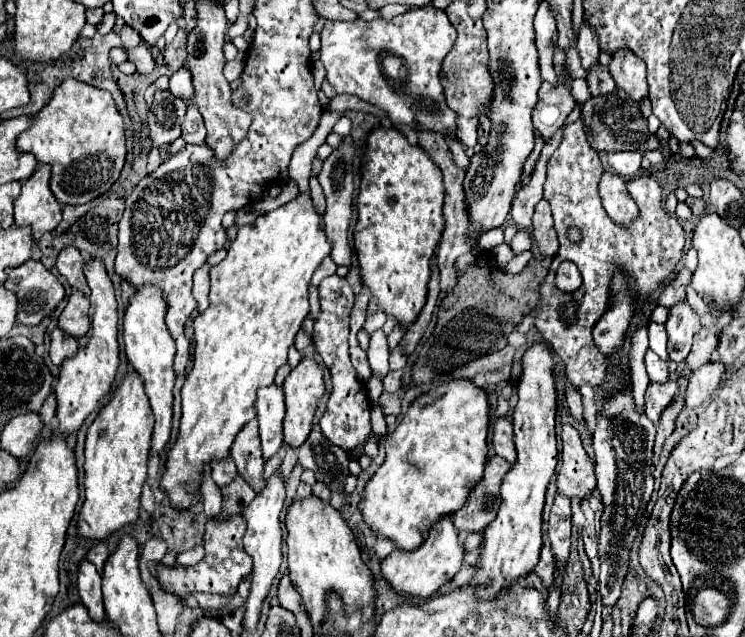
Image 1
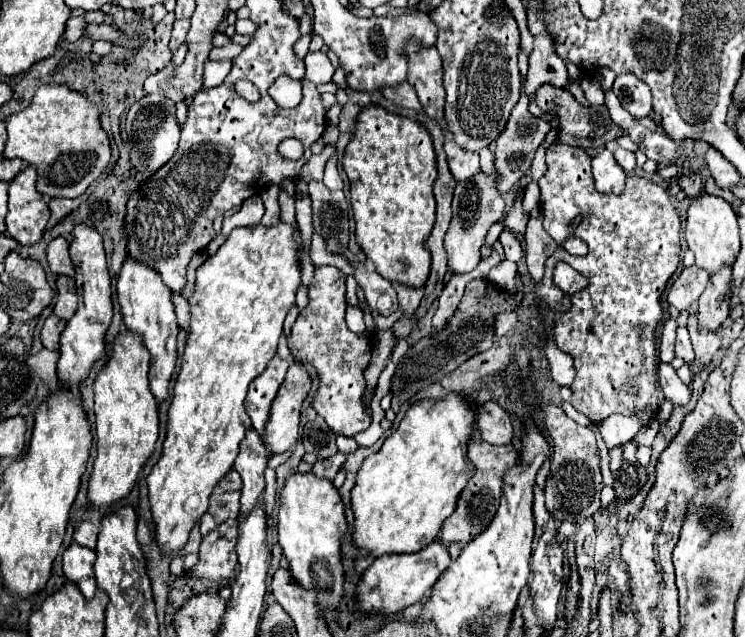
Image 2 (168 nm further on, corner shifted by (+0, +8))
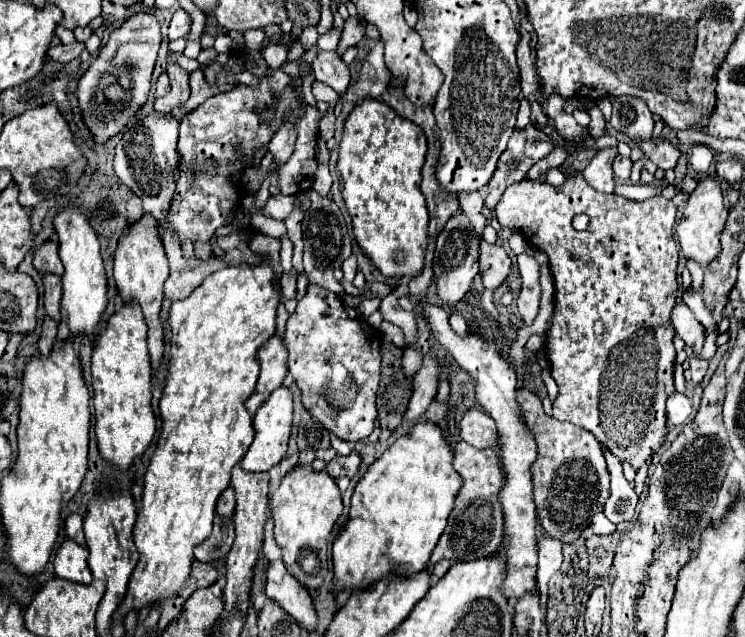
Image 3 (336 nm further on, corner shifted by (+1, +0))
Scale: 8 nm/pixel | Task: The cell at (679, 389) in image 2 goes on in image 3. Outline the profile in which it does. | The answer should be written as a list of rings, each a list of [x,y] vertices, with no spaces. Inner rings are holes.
[[[674,391],[666,401],[666,411],[668,411],[668,423],[670,425],[682,425],[692,415],[692,403],[684,393]]]

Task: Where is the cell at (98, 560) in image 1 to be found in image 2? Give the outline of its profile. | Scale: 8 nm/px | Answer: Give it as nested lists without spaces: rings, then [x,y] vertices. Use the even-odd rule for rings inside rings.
[[[81,521],[73,533],[73,539],[83,545],[83,547],[89,547],[89,549],[95,549],[95,543],[97,543],[97,533],[99,533],[99,527],[89,523],[89,521]]]

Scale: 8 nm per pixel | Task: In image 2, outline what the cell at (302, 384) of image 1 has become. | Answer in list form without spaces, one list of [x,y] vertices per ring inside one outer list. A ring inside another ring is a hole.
[[[293,363],[279,387],[275,401],[271,403],[271,413],[267,419],[267,429],[261,435],[263,445],[269,453],[283,453],[291,449],[299,435],[299,413],[301,403],[311,389],[309,373],[301,363]]]

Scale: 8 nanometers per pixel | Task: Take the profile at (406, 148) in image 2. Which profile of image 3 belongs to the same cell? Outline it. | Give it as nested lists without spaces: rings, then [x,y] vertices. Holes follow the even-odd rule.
[[[366,99],[354,107],[344,123],[344,137],[340,143],[338,175],[342,179],[342,197],[352,217],[354,239],[364,255],[384,277],[408,277],[414,279],[424,269],[424,255],[428,247],[428,209],[420,191],[420,169],[426,157],[426,135],[418,125],[398,117],[386,103]]]

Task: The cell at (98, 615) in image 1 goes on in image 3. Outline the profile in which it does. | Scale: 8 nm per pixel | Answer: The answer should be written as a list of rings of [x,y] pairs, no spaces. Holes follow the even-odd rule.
[[[64,541],[54,557],[54,571],[58,577],[74,583],[90,585],[92,573],[88,567],[88,549],[74,541]]]

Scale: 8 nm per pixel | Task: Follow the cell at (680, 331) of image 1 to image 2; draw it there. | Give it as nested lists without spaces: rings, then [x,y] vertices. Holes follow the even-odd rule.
[[[679,327],[679,329],[676,329],[675,356],[683,359],[689,366],[694,361],[695,354],[691,339],[689,339],[689,331],[687,331],[685,327]]]

